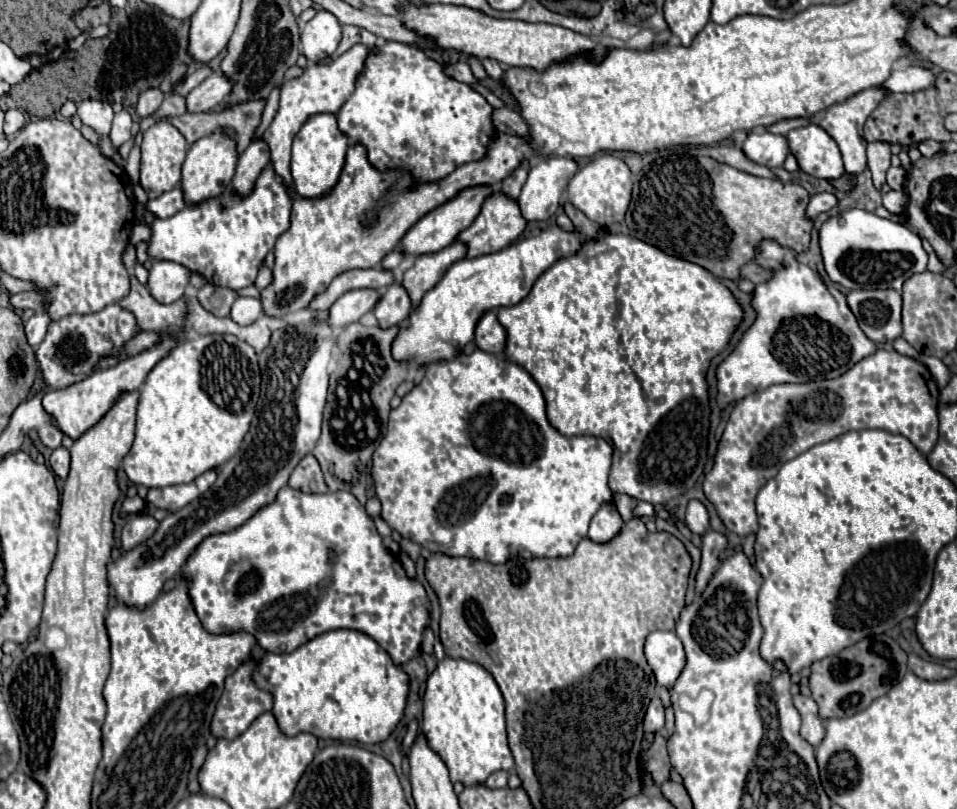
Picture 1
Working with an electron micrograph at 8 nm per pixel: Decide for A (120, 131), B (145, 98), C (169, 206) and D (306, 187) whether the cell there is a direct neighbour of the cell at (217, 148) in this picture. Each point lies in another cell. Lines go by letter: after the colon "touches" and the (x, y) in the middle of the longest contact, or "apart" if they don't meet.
A: apart
B: apart
C: touches (183, 194)
D: apart

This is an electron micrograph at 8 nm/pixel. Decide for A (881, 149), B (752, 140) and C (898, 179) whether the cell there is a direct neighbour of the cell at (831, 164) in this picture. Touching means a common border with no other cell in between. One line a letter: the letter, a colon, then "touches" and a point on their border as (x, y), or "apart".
A: apart
B: touches (787, 144)
C: apart

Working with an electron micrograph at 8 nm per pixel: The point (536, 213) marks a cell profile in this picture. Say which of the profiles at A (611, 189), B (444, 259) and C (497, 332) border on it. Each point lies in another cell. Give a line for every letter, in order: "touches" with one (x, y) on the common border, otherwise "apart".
A: touches (570, 179)
B: apart
C: apart

